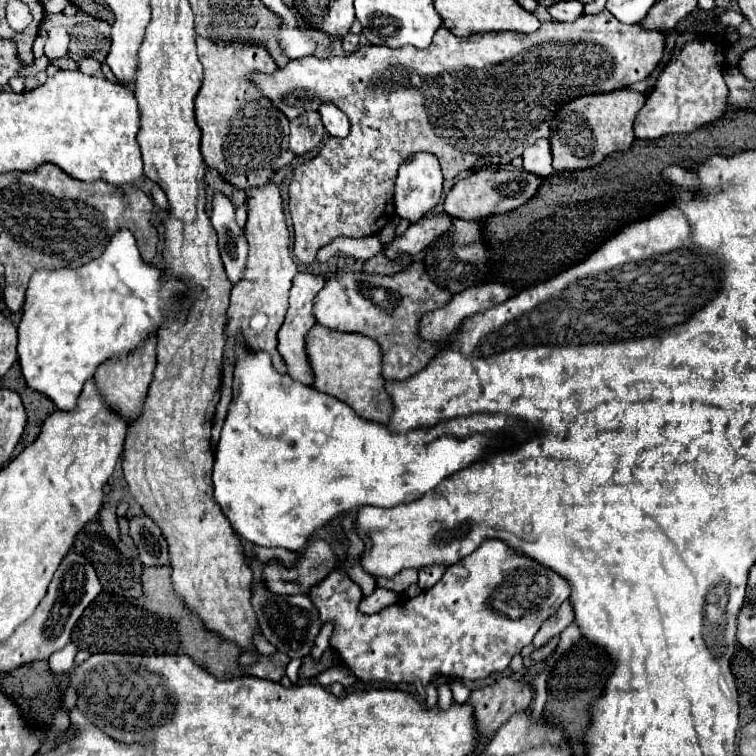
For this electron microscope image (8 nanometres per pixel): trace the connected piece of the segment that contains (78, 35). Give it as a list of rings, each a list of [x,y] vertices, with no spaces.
[[[44,12],[42,20],[44,28],[50,26],[62,26],[70,34],[70,52],[80,58],[96,58],[98,62],[106,60],[108,48],[110,48],[110,24],[98,18],[92,18],[84,12],[78,12],[76,16],[64,16],[64,14],[50,14]]]

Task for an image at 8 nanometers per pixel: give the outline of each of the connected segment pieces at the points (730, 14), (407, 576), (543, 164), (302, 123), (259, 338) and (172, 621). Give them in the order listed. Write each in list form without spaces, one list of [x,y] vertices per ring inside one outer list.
[[[726,10],[722,16],[720,16],[720,22],[722,24],[726,24],[726,26],[740,26],[742,22],[744,22],[744,16],[740,14],[740,12],[736,12],[736,10]]]
[[[406,570],[406,572],[400,572],[398,576],[394,576],[390,580],[376,580],[376,584],[382,588],[388,588],[388,590],[394,590],[394,592],[402,592],[410,584],[414,584],[416,580],[418,580],[418,570]]]
[[[536,140],[534,146],[528,146],[522,154],[524,160],[524,170],[536,174],[536,176],[550,176],[554,174],[552,168],[552,146],[548,144],[548,140]]]
[[[316,110],[300,114],[296,120],[290,120],[290,148],[296,156],[310,152],[324,138],[324,124]]]
[[[268,182],[266,186],[254,186],[246,196],[248,206],[248,222],[244,234],[248,238],[248,262],[242,280],[238,280],[232,288],[230,308],[228,308],[228,324],[224,330],[226,346],[224,346],[224,366],[234,366],[234,334],[242,330],[244,342],[252,350],[266,350],[272,356],[272,364],[278,372],[286,372],[286,364],[276,350],[276,334],[284,322],[284,314],[288,310],[288,292],[292,278],[298,272],[298,266],[289,250],[290,232],[286,226],[284,206],[280,186]]]
[[[154,566],[142,570],[144,594],[134,600],[122,596],[106,594],[94,598],[94,602],[84,610],[76,628],[72,632],[72,642],[78,650],[90,652],[132,652],[132,654],[188,654],[194,662],[208,670],[218,680],[228,680],[242,676],[236,658],[240,650],[236,644],[222,640],[208,632],[196,614],[188,612],[182,598],[172,590],[170,566]]]

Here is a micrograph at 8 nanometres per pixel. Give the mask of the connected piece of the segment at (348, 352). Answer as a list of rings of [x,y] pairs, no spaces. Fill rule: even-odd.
[[[314,324],[306,336],[306,352],[308,364],[314,372],[316,390],[334,396],[340,402],[346,402],[360,418],[380,424],[388,422],[392,414],[392,402],[384,390],[380,346],[372,338],[364,334],[338,332],[332,328],[324,328],[322,324]]]

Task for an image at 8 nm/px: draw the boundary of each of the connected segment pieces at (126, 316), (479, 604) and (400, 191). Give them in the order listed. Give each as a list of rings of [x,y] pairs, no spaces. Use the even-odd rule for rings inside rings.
[[[126,228],[112,234],[96,260],[76,270],[34,272],[18,324],[18,360],[28,386],[46,394],[58,410],[72,410],[84,382],[100,364],[144,346],[162,328],[168,312],[180,312],[184,298],[196,298],[196,292],[202,288],[188,286],[164,268],[144,262]]]
[[[484,540],[476,552],[446,568],[444,576],[430,588],[422,590],[416,598],[388,606],[376,614],[362,614],[360,602],[364,598],[362,588],[348,578],[346,572],[334,570],[320,584],[312,586],[310,600],[320,612],[320,622],[332,622],[334,632],[330,646],[340,654],[350,672],[364,682],[410,682],[420,680],[424,686],[434,676],[446,676],[456,680],[480,680],[492,672],[504,672],[510,660],[520,654],[524,646],[532,644],[532,638],[540,626],[552,618],[560,604],[568,600],[570,586],[556,572],[542,564],[528,560],[520,554],[510,554],[500,540]]]
[[[418,152],[402,162],[396,178],[396,214],[416,222],[426,216],[442,196],[442,168],[430,152]]]

